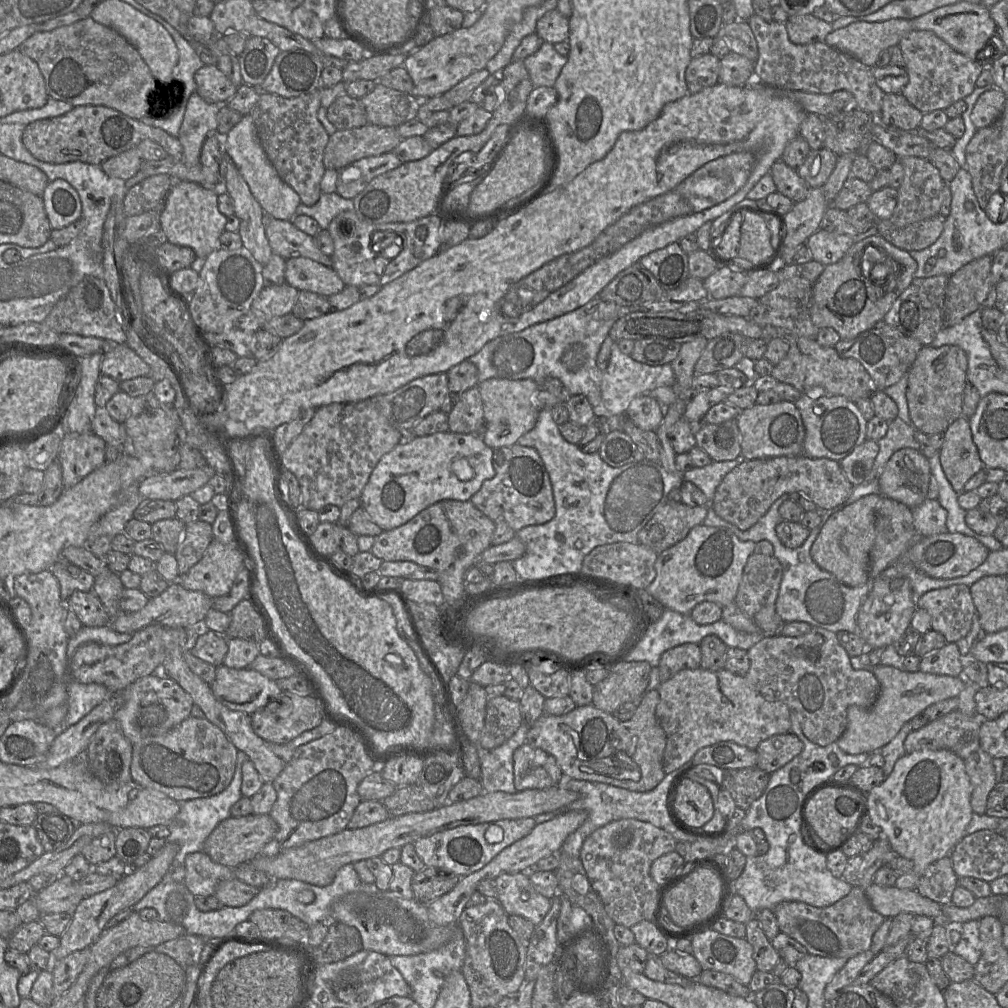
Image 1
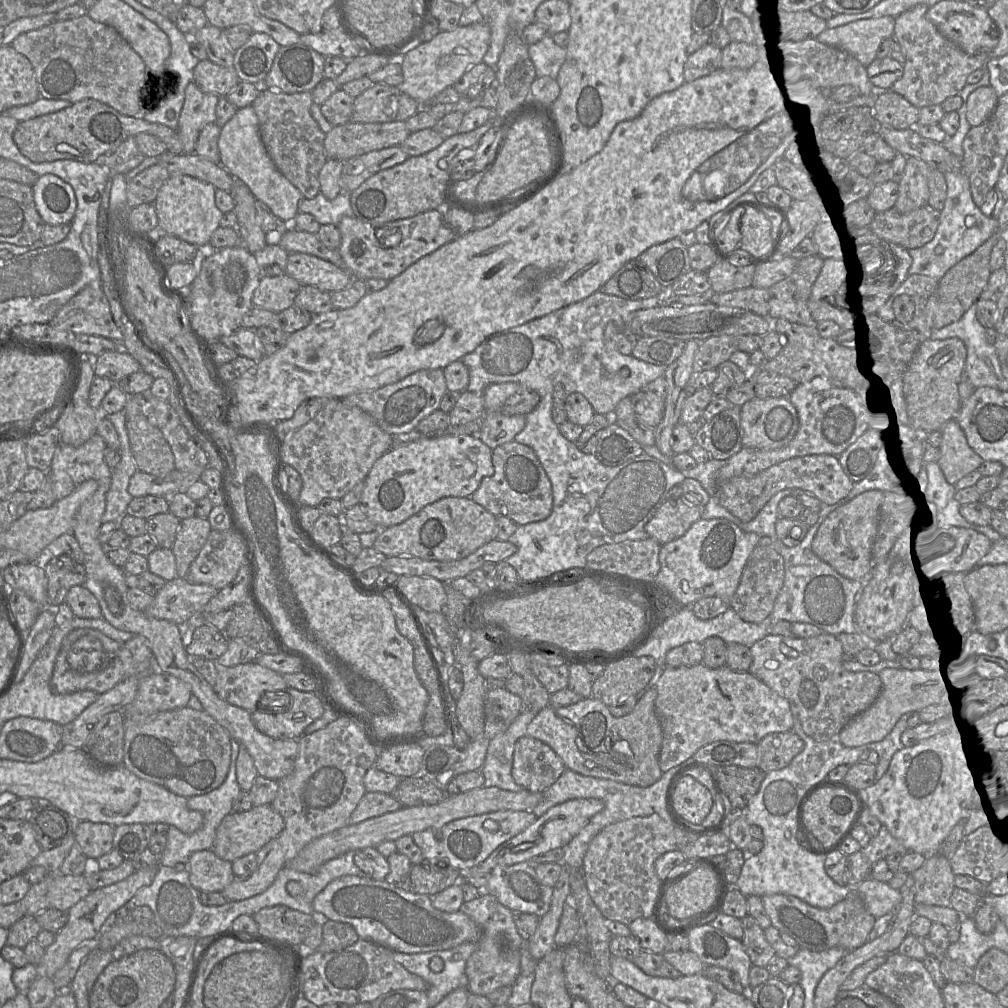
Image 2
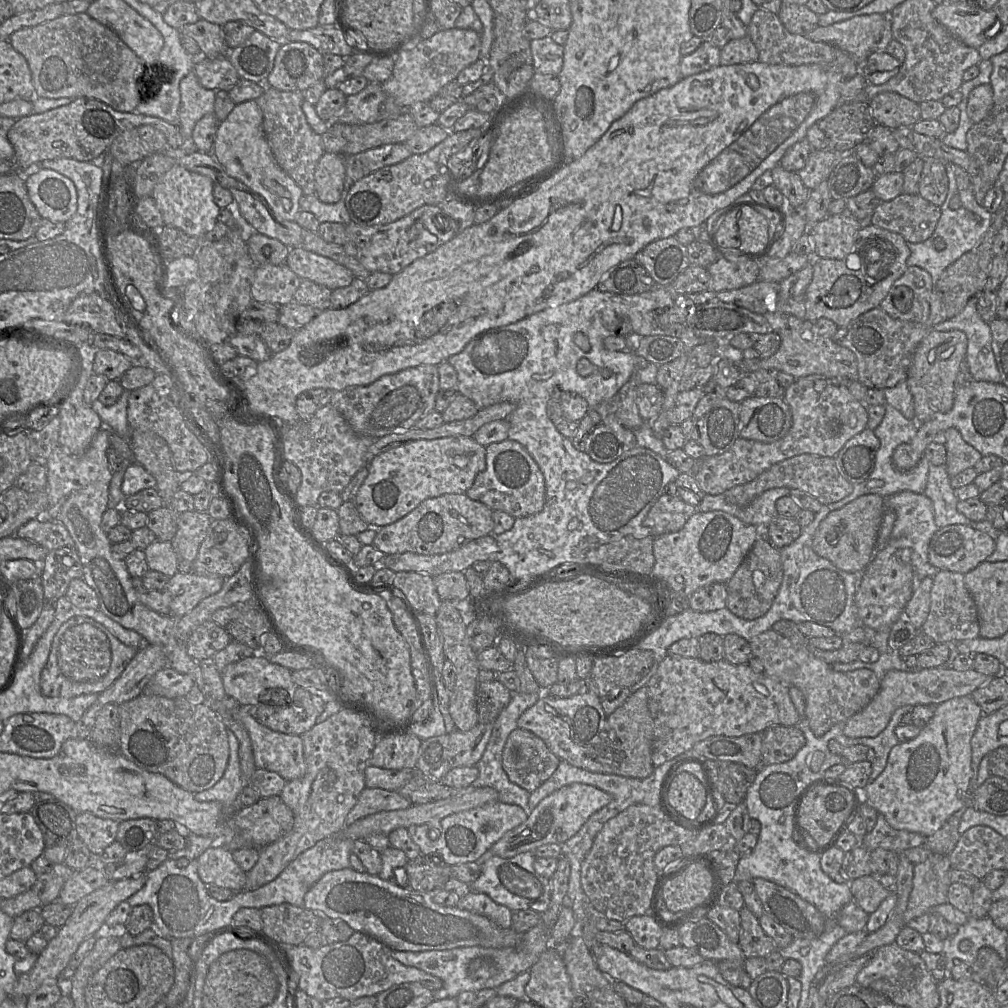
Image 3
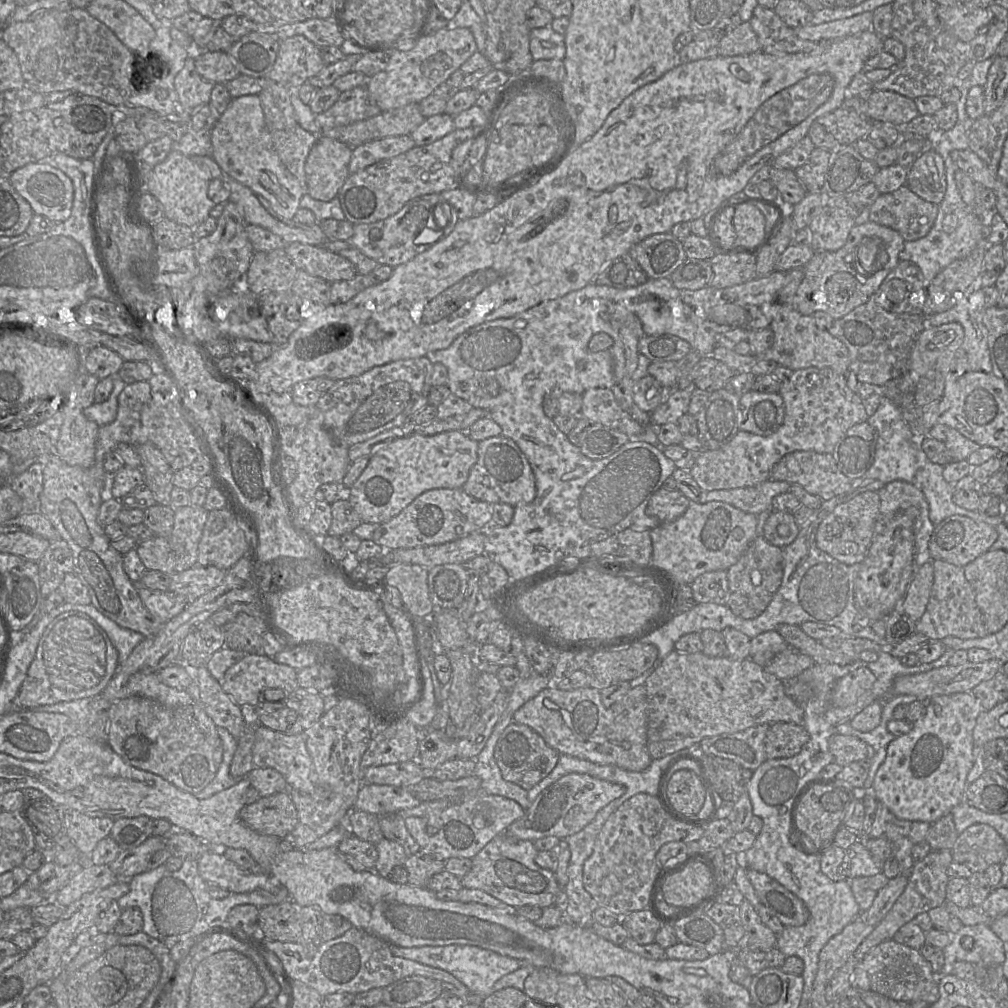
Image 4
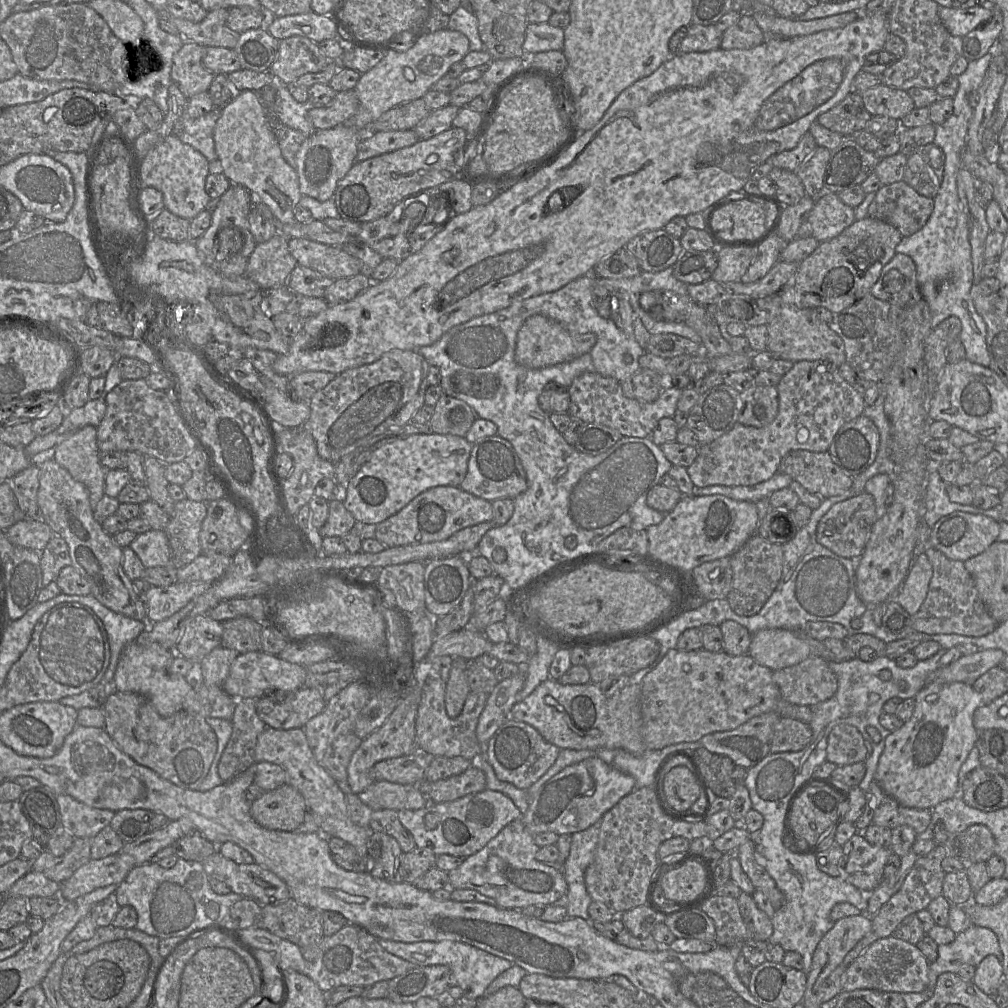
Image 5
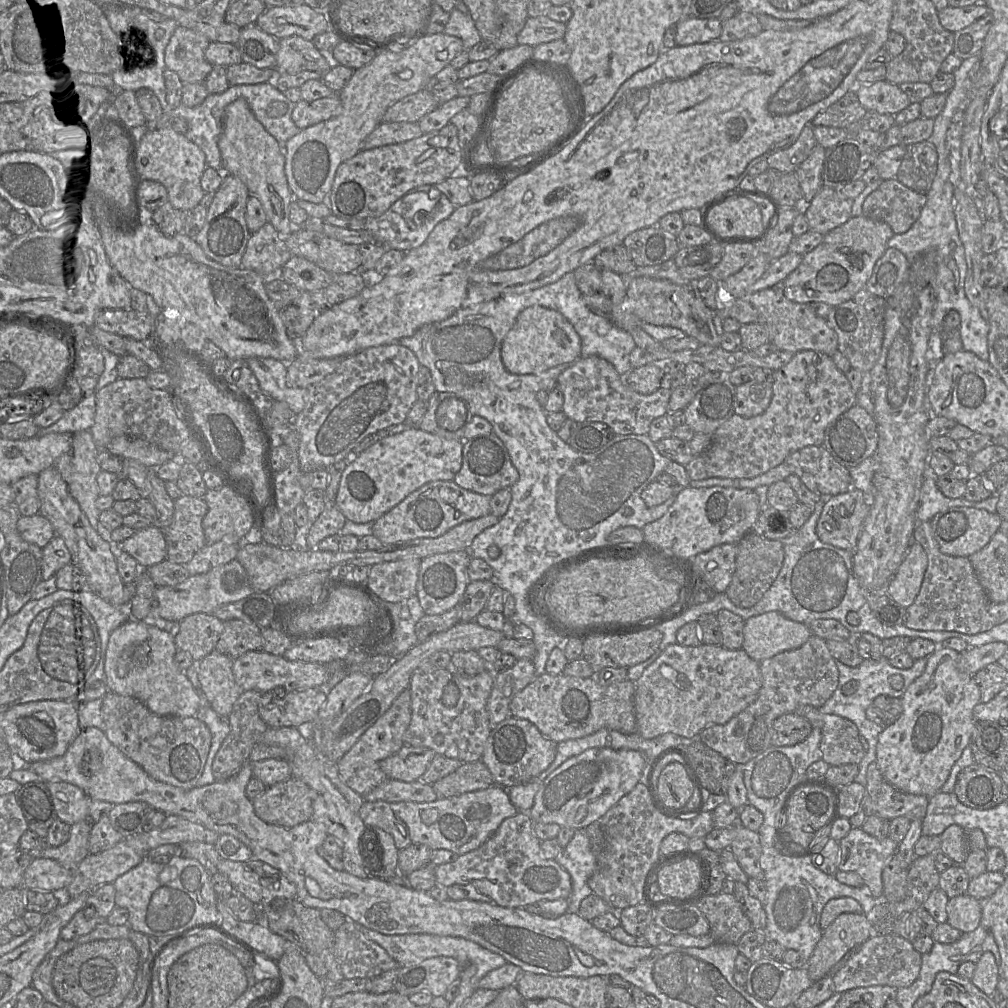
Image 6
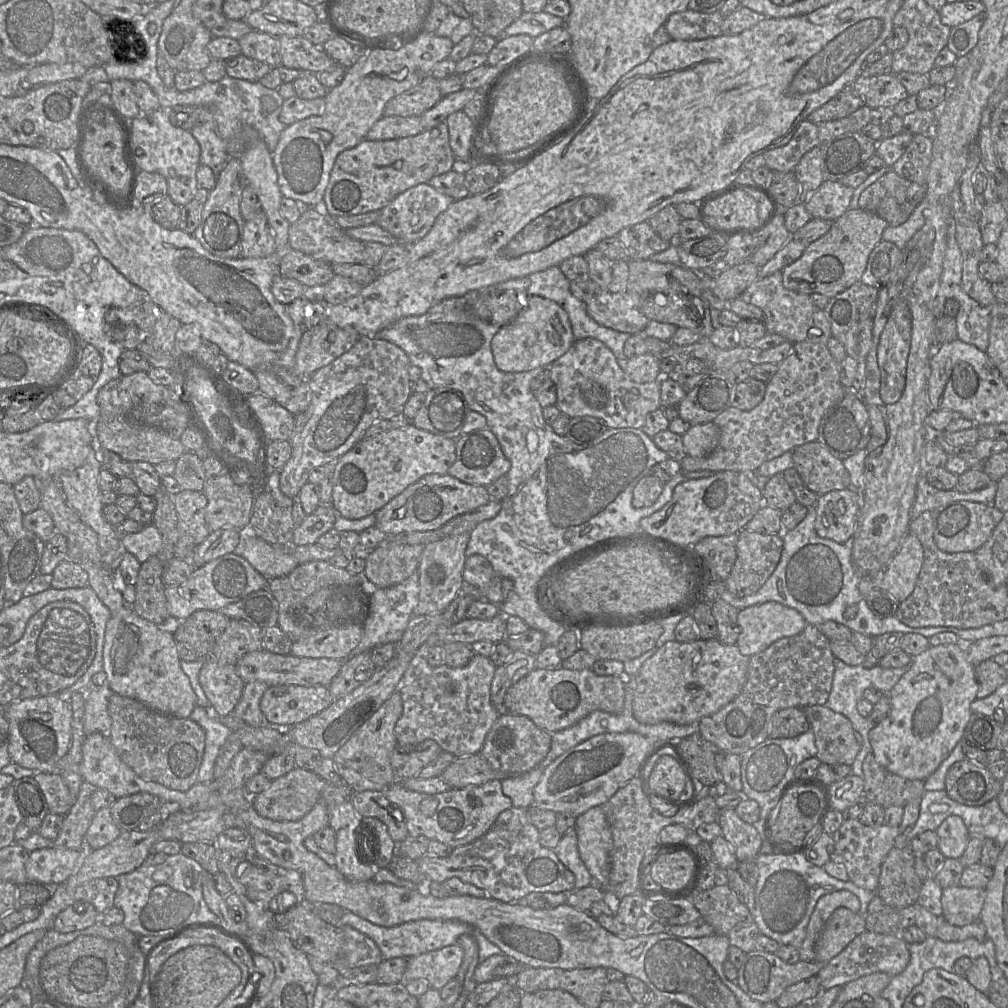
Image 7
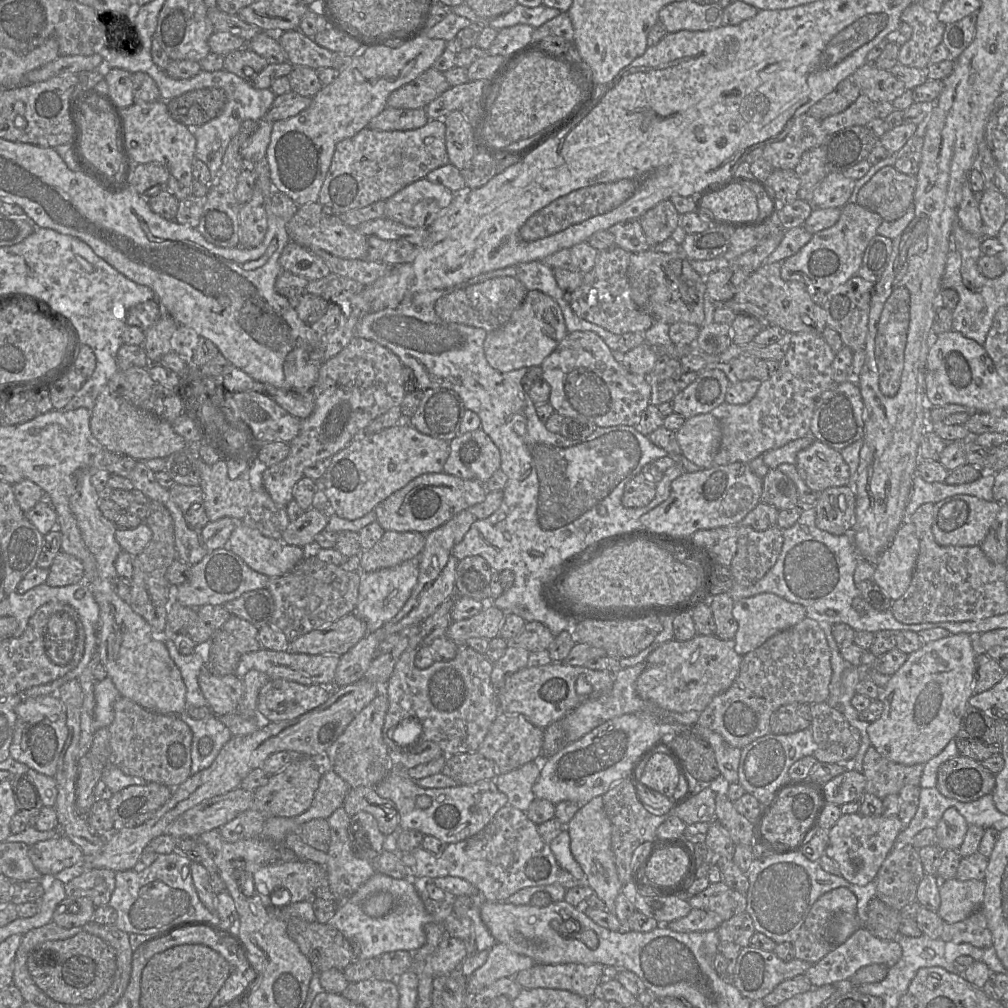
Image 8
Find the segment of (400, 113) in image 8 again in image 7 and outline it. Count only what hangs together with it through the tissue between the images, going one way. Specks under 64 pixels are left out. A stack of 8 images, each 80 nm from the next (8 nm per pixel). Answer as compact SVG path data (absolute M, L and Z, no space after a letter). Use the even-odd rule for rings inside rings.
M383 116L368 132L366 139L371 141L392 140L415 136L424 131L418 116Z

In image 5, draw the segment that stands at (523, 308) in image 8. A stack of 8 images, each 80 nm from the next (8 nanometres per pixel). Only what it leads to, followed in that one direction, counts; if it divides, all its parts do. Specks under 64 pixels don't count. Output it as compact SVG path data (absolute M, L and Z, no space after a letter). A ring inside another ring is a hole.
M543 315L527 318L517 334L515 361L524 367L541 369L557 365L587 354L597 341L593 333L570 334L560 323Z

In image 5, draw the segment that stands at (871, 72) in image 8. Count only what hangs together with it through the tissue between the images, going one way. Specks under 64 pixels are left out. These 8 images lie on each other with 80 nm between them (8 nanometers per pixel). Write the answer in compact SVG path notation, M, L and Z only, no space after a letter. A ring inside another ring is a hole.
M883 83L864 91L861 95L871 116L887 116L899 121L916 108L906 91Z

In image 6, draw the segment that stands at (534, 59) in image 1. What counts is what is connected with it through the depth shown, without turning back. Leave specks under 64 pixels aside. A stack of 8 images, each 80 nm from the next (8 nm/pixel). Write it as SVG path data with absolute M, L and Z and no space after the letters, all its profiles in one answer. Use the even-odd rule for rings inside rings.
M547 16L528 17L524 28L518 35L518 44L535 47L542 43L564 39L566 24Z

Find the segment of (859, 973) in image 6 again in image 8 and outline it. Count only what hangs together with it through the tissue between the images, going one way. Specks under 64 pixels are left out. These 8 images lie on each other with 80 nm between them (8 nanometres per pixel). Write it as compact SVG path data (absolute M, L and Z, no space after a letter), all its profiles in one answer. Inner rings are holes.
M865 927L859 928L843 944L834 947L820 961L812 964L805 976L813 987L835 984L851 979L862 967L870 964L884 964L889 968L902 956L902 948L895 940L882 940L873 936Z

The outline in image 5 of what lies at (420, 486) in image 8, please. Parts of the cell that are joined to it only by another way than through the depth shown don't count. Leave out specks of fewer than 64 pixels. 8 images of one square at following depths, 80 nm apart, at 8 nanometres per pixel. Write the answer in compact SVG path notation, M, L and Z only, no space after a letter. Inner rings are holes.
M436 486L420 493L399 512L377 524L375 539L385 548L436 542L466 527L492 520L493 508L490 501L468 493L459 486Z

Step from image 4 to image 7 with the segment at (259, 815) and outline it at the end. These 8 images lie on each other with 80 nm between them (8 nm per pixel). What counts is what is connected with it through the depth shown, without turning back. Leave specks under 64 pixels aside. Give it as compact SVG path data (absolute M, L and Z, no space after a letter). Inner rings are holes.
M294 767L286 774L271 780L262 792L251 797L255 811L262 817L276 821L296 821L305 816L319 801L323 781L308 769Z

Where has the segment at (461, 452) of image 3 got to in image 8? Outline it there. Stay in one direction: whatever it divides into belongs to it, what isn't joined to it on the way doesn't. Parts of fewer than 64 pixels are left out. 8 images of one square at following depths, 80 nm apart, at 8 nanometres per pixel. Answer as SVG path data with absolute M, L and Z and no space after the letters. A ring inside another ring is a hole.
M406 420L374 434L359 435L344 449L328 459L328 466L322 476L322 482L329 500L329 512L347 520L362 518L414 478L422 474L444 472L444 464L449 454L449 441L423 434Z

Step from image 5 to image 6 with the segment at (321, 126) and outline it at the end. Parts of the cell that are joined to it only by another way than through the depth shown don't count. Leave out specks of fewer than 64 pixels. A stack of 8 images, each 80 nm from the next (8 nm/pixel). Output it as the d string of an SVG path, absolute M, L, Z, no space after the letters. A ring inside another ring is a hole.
M338 94L314 101L300 100L295 104L291 118L299 129L327 121L342 113L342 104Z

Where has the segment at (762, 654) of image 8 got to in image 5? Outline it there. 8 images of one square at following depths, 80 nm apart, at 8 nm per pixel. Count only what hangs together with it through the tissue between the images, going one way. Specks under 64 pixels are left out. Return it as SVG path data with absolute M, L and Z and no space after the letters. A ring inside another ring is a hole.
M810 655L804 661L783 669L773 671L773 680L782 696L790 703L812 706L831 698L838 689L838 679L823 658ZM765 713L751 718L734 730L714 732L703 736L700 741L708 751L729 757L736 765L749 769L770 753L770 740L775 724L781 719L777 713Z

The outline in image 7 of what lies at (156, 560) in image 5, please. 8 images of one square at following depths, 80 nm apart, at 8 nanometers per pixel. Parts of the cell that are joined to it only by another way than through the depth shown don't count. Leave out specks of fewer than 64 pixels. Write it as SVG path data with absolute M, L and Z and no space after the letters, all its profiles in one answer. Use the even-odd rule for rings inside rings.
M152 523L136 533L125 535L120 542L123 550L133 554L140 563L156 555L162 547L161 534Z

